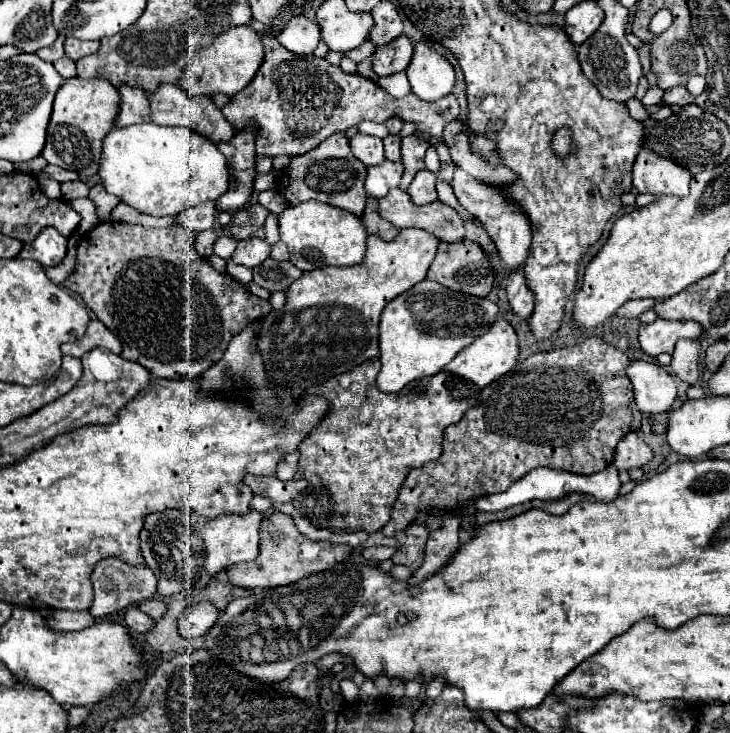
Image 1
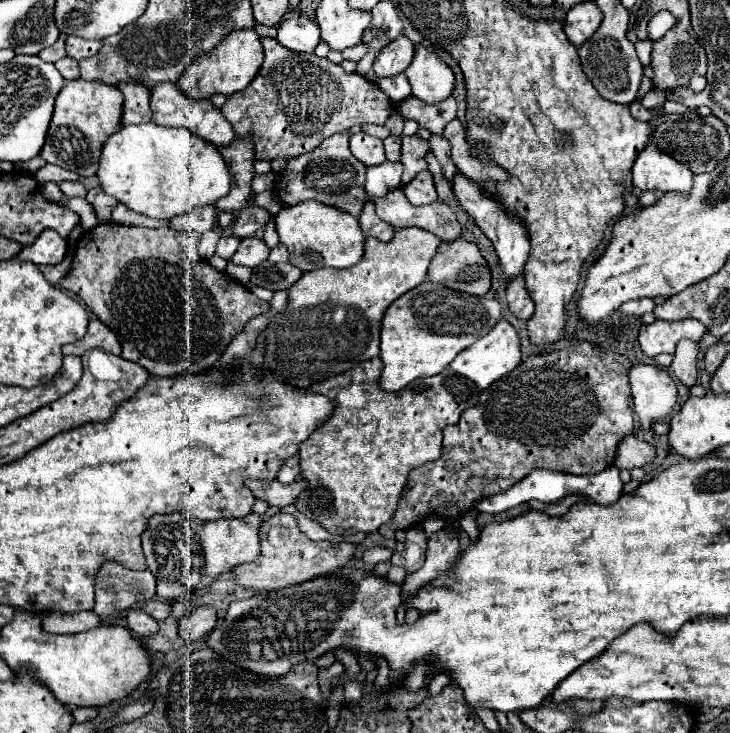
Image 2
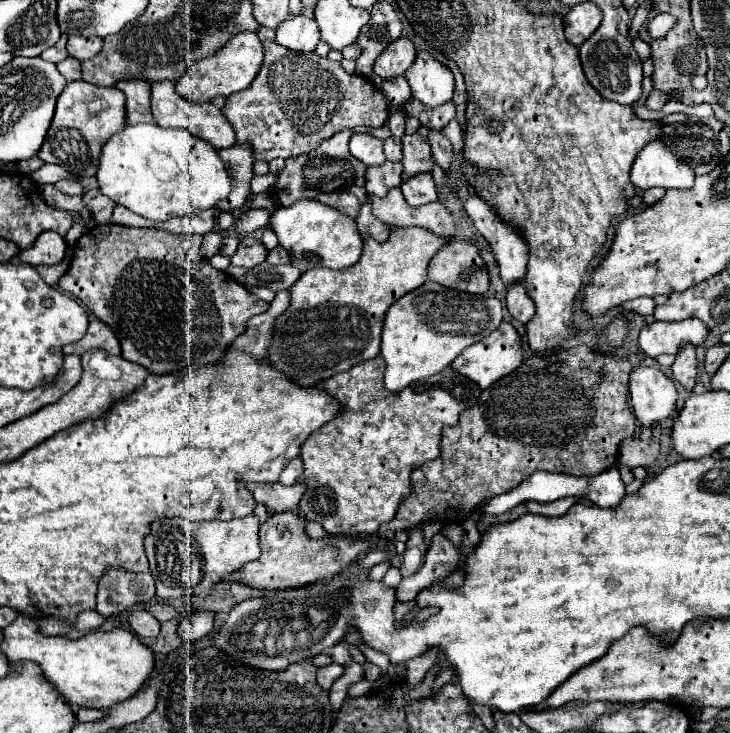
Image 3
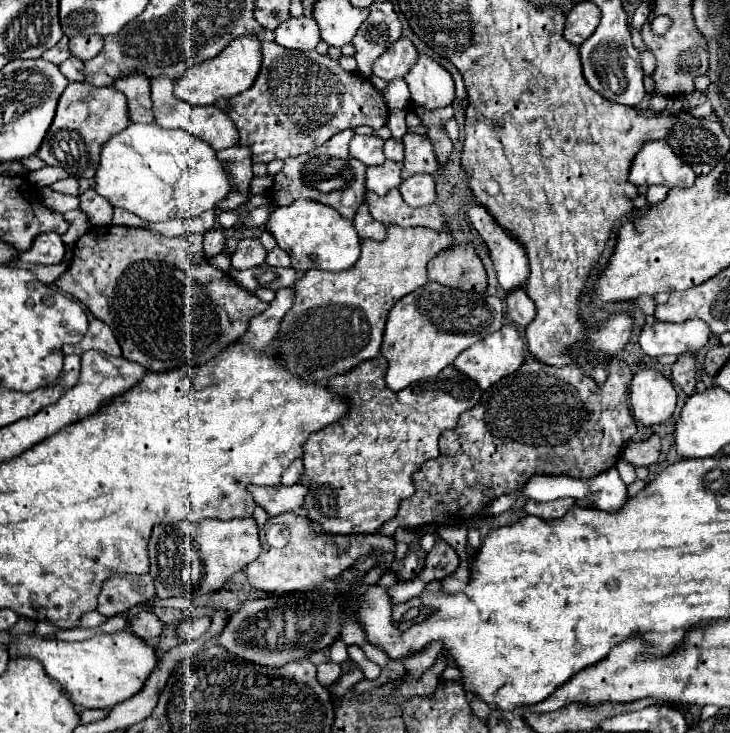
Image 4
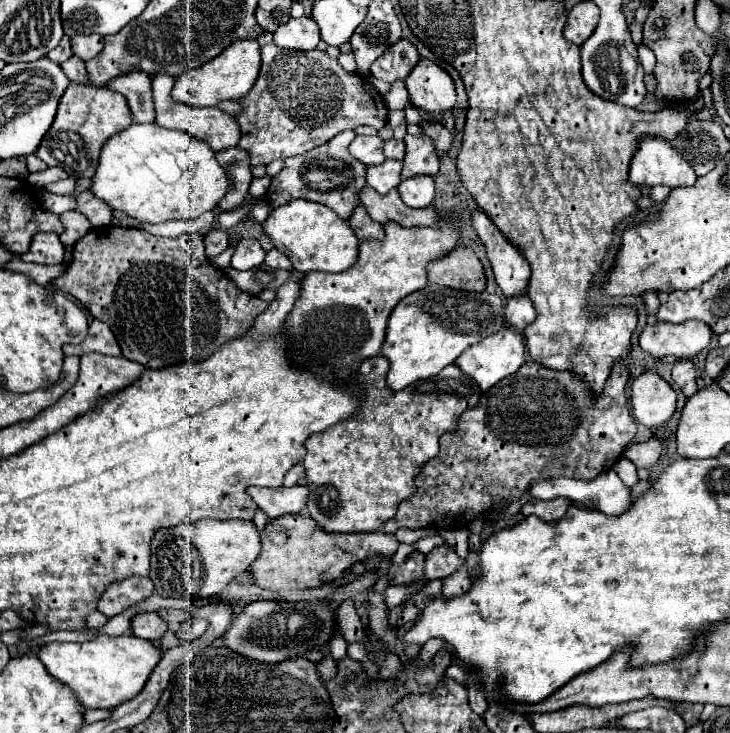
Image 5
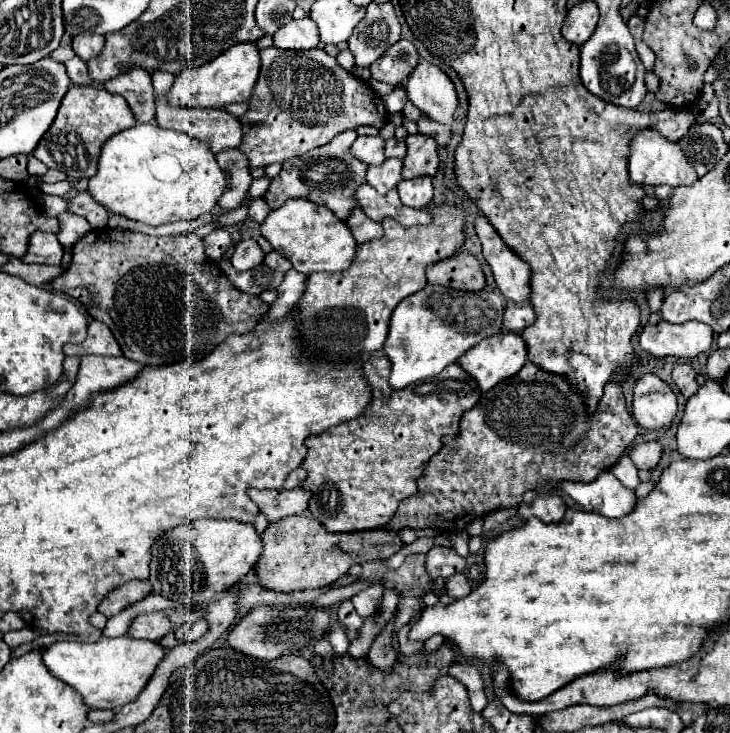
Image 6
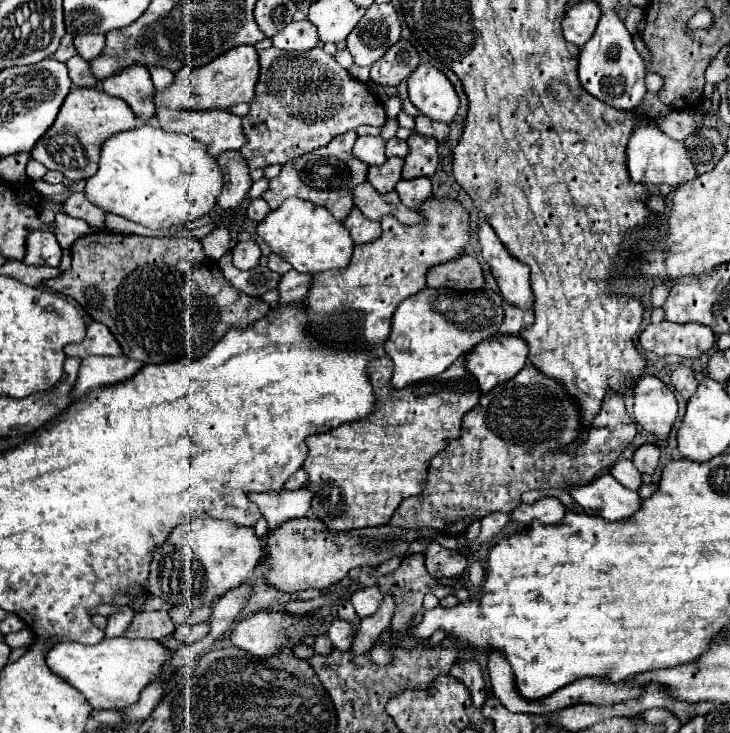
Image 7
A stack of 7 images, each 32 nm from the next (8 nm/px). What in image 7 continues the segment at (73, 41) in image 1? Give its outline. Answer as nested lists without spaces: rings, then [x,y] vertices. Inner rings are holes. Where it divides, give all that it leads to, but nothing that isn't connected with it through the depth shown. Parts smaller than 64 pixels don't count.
[[[78,34],[74,38],[74,46],[76,46],[78,54],[82,58],[86,58],[86,60],[96,58],[102,52],[104,42],[106,42],[106,36],[104,34]]]

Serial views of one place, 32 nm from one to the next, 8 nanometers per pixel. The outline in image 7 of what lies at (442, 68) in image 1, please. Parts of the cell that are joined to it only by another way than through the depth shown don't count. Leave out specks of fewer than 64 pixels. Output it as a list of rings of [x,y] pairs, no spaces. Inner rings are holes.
[[[422,62],[408,78],[410,102],[428,118],[450,124],[458,110],[458,94],[452,82],[434,66]]]

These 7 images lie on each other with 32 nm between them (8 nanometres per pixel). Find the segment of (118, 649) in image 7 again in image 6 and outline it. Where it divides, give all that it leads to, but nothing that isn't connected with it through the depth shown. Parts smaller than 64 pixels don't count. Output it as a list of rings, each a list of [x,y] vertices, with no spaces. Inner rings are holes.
[[[102,636],[94,644],[54,642],[50,648],[42,650],[44,664],[56,678],[70,684],[78,694],[82,694],[84,702],[90,708],[110,710],[120,710],[122,706],[134,702],[164,656],[166,652],[158,642],[136,640],[130,636]]]

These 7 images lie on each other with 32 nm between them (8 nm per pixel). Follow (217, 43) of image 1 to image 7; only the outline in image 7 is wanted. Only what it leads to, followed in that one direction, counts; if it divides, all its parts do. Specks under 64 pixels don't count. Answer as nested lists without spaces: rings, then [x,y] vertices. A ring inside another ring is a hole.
[[[238,46],[232,48],[230,52],[226,52],[224,56],[218,56],[216,60],[212,60],[206,66],[200,68],[182,68],[182,72],[178,72],[174,76],[174,82],[170,84],[170,88],[154,90],[152,94],[152,102],[156,104],[156,108],[172,108],[172,110],[226,110],[234,104],[246,102],[250,104],[254,100],[254,88],[258,82],[258,72],[260,72],[260,64],[258,64],[258,52],[254,46]]]

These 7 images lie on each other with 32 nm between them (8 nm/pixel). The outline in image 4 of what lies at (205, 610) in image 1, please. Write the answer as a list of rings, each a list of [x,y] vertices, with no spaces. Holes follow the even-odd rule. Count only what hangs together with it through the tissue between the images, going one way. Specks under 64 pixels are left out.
[[[186,618],[178,626],[176,634],[182,640],[196,640],[206,632],[206,628],[210,628],[210,620],[206,620],[206,618]]]

